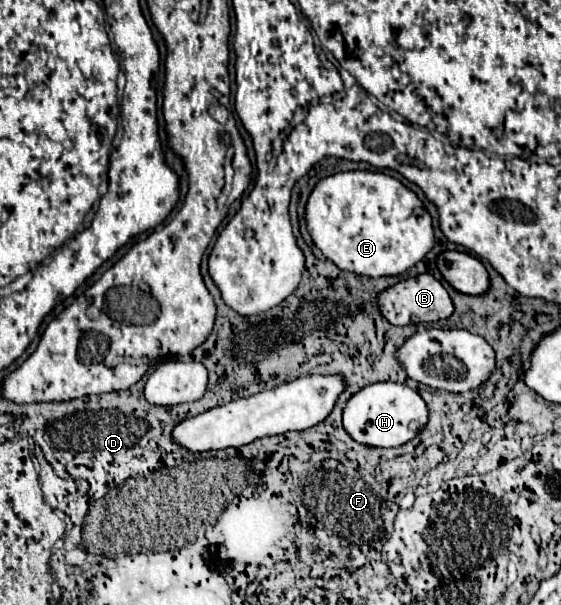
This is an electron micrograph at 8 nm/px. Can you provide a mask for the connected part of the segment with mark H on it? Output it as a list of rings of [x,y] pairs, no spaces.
[[[377,383],[355,393],[343,409],[345,431],[369,447],[399,447],[411,441],[429,421],[429,409],[421,395],[401,383]]]

